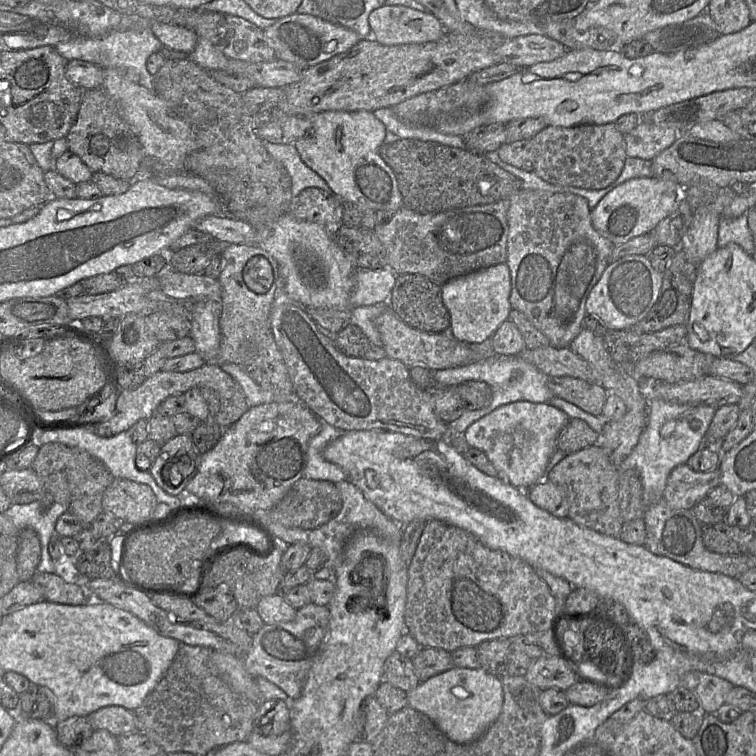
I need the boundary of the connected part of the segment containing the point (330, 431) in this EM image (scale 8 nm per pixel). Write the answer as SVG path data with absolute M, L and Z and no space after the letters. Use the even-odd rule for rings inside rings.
M320 420L320 422L321 429L319 433L309 441L303 477L306 479L326 480L332 483L345 481L347 480L345 472L338 465L327 461L323 457L325 447L339 438L343 432L325 420Z

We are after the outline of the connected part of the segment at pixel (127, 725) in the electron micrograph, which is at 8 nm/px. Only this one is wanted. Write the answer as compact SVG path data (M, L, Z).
M106 706L87 716L95 730L107 730L118 737L137 731L134 711L122 706Z

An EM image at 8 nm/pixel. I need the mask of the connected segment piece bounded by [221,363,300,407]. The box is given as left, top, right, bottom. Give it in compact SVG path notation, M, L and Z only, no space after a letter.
M224 363L221 368L232 376L232 378L241 386L246 402L249 407L266 404L271 402L299 402L300 399L293 390L288 395L273 394L261 388L239 365L234 363Z

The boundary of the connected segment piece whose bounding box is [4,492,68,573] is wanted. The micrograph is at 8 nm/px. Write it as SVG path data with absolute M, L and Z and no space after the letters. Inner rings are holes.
M45 492L41 500L23 505L11 504L4 512L19 531L31 528L37 533L41 545L41 556L37 566L39 573L48 573L51 564L48 544L51 538L57 535L57 519L67 511L67 506L55 503L51 495Z

